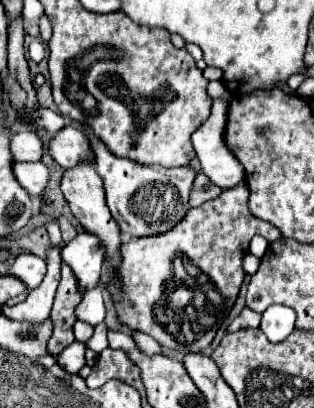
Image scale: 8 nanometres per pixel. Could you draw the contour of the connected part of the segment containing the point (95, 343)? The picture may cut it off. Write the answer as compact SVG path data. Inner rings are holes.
M101 322L95 326L95 334L87 340L87 348L91 348L95 354L101 354L107 348L107 326Z

